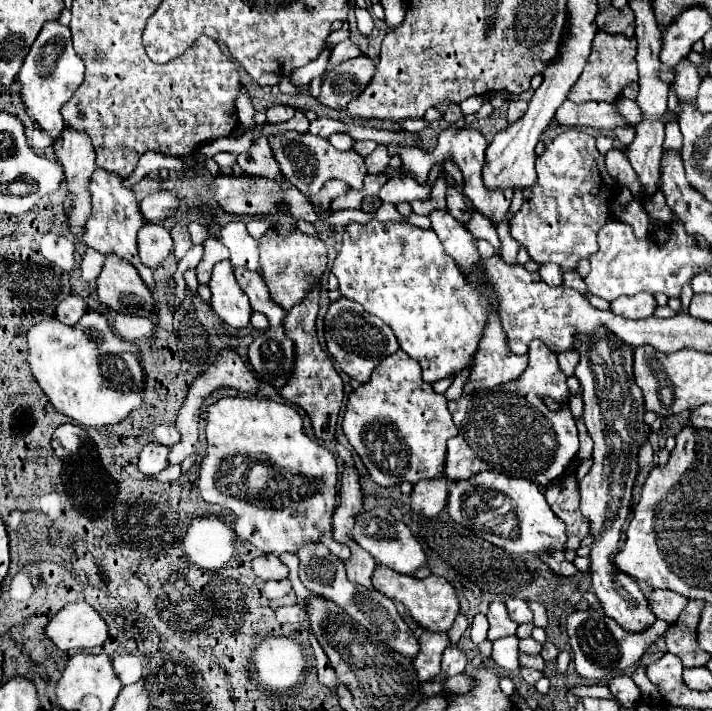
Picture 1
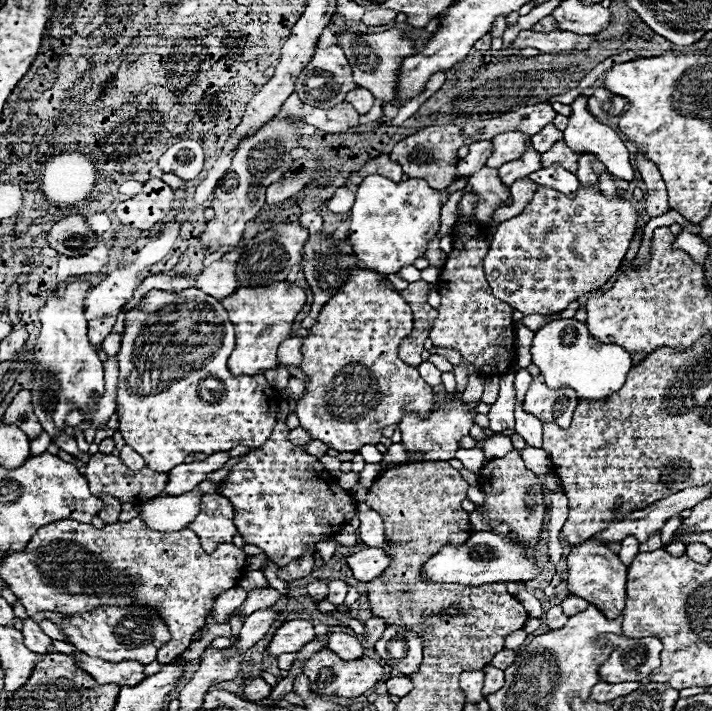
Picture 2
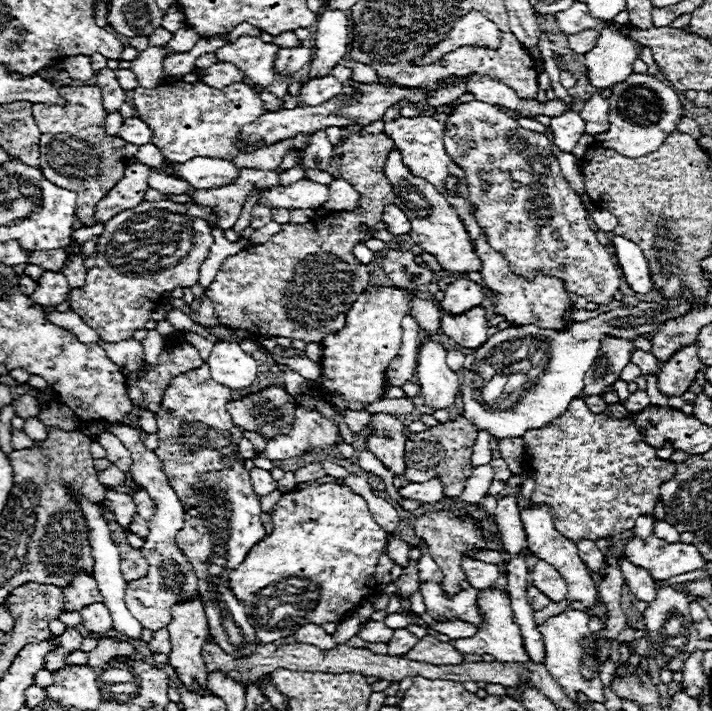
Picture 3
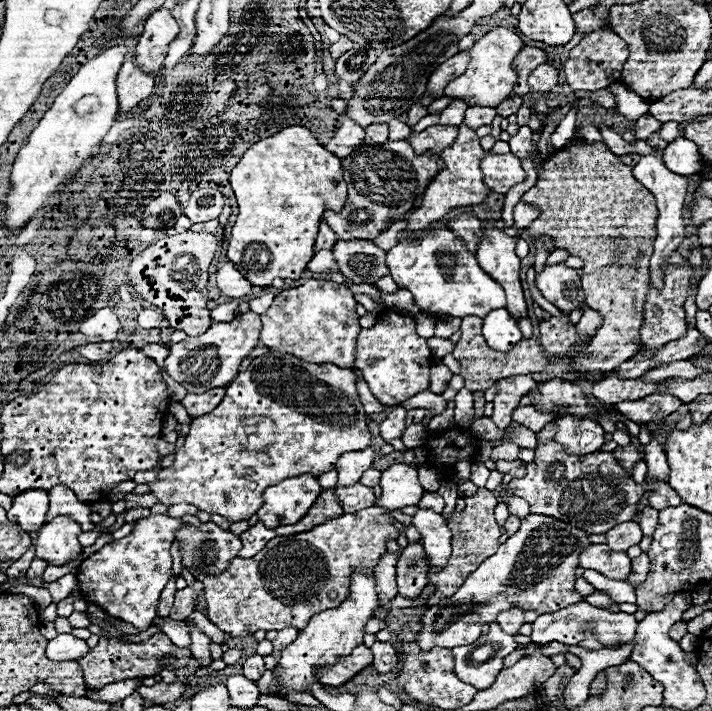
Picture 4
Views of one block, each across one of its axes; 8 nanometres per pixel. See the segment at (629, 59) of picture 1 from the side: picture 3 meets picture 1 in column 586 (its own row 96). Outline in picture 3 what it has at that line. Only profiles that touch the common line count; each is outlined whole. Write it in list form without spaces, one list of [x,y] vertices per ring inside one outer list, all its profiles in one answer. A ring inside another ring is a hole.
[[[60,86],[66,106],[60,104],[34,104],[32,112],[40,128],[40,168],[54,184],[72,188],[78,196],[76,216],[84,226],[92,226],[96,204],[122,180],[126,158],[120,152],[124,140],[104,132],[106,110],[98,86]]]

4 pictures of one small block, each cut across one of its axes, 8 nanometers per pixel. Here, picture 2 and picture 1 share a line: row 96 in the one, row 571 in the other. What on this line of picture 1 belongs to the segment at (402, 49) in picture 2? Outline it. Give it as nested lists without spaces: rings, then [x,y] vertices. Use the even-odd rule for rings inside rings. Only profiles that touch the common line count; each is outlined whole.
[[[376,566],[372,582],[378,592],[386,594],[392,600],[400,600],[406,606],[406,610],[410,612],[410,616],[428,632],[448,632],[454,624],[454,618],[460,612],[460,602],[458,602],[456,590],[446,578],[428,576],[424,580],[418,580],[414,576],[402,576],[398,572],[394,572],[392,568]]]

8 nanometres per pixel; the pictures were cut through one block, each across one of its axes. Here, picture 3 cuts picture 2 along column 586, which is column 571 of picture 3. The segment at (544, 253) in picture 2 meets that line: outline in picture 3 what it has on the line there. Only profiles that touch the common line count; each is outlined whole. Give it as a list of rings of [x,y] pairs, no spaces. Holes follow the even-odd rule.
[[[472,100],[460,104],[448,116],[442,140],[448,156],[468,172],[468,196],[478,204],[476,220],[480,220],[492,248],[504,252],[520,276],[532,276],[534,270],[540,270],[548,276],[560,276],[566,282],[568,294],[584,296],[588,302],[608,304],[614,298],[622,274],[606,248],[596,240],[588,224],[588,210],[564,180],[558,160],[550,150],[552,144],[544,134],[524,130],[514,118],[496,106]]]

